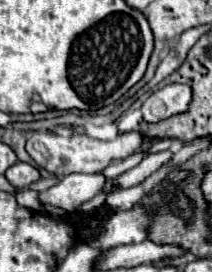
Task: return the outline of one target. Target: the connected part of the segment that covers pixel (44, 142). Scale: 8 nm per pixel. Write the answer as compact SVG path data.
M32 132L28 142L26 142L26 152L34 158L34 162L40 168L44 168L44 170L48 170L50 174L56 174L56 176L66 176L66 174L72 174L72 172L94 174L94 172L102 172L112 162L124 160L130 154L138 152L144 142L148 142L148 138L142 136L140 132L118 134L114 140L96 140L88 134L60 136L60 134L52 134L52 132Z

